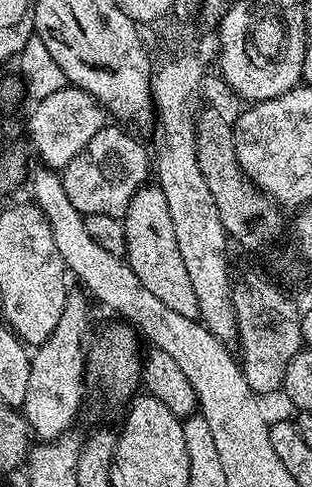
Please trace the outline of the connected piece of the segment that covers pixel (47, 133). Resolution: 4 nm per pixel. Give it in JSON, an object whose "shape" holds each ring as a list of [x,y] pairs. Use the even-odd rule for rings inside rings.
{"shape":[[[70,84],[36,101],[34,106],[35,111],[27,122],[31,129],[31,146],[39,153],[42,165],[56,172],[62,171],[69,160],[73,160],[73,156],[77,156],[77,152],[81,152],[105,125],[105,111],[95,97]]]}

